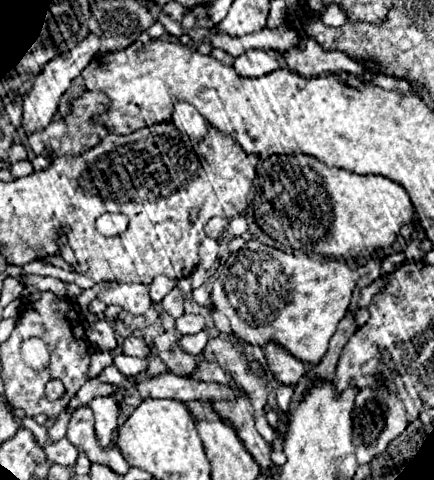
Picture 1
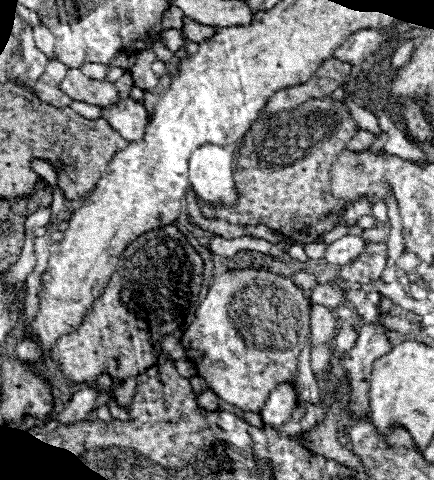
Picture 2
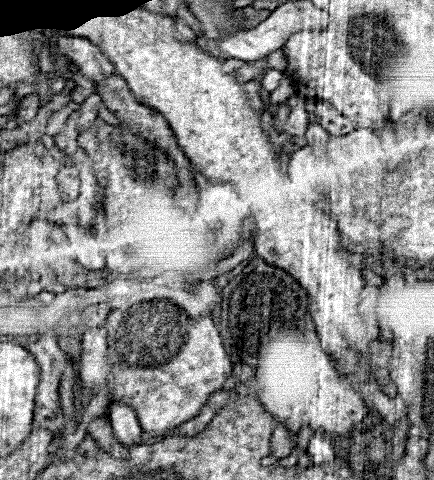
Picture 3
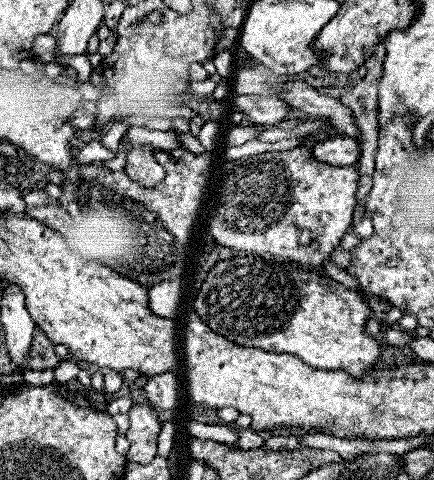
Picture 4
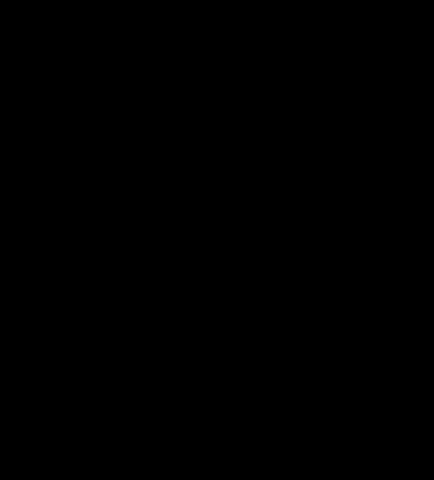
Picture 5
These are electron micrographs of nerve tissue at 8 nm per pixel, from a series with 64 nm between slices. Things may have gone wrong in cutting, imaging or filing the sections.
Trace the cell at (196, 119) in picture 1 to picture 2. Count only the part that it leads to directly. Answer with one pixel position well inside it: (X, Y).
(210, 171)

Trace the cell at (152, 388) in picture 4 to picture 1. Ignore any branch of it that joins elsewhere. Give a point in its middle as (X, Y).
(256, 61)

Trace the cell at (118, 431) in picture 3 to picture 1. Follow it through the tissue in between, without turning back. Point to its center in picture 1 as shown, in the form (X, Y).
(289, 369)

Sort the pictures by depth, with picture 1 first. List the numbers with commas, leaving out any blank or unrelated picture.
1, 4, 2, 3

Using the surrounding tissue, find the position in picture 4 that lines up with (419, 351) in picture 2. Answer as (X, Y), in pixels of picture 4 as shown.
(256, 36)

